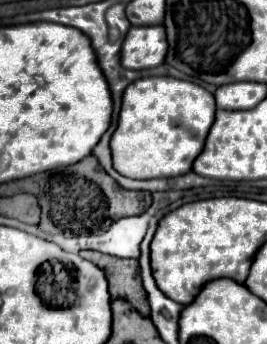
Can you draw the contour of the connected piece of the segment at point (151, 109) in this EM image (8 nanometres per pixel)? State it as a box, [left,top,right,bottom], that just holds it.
[110,76,214,180]

